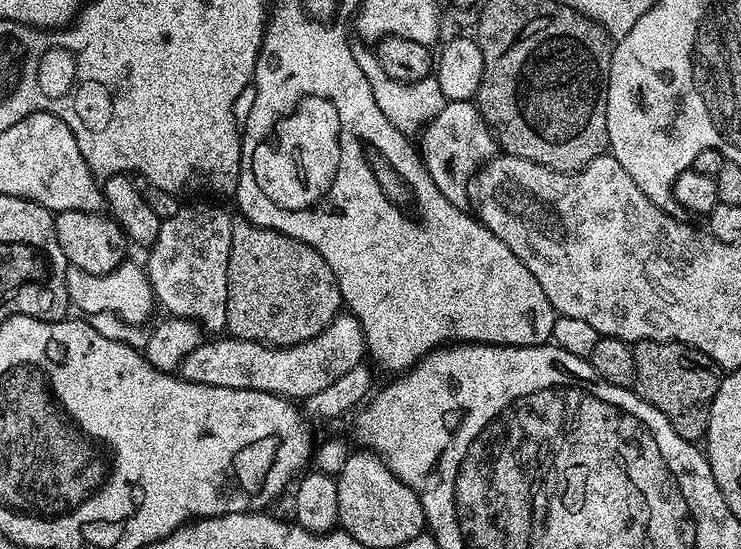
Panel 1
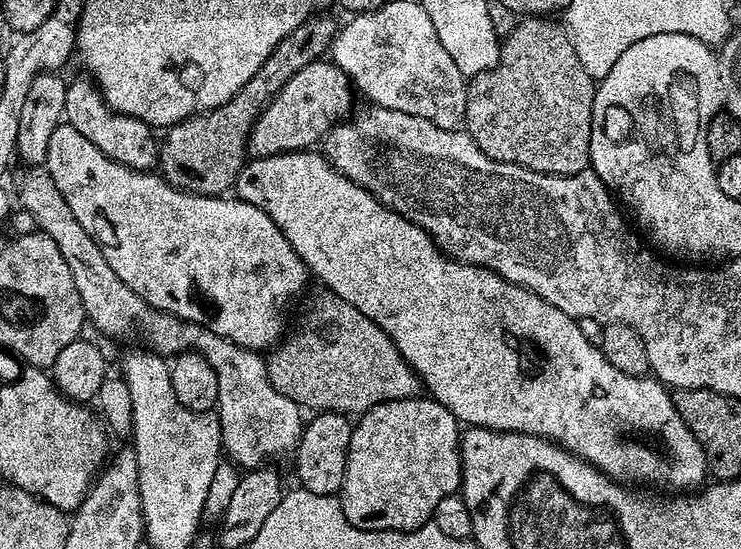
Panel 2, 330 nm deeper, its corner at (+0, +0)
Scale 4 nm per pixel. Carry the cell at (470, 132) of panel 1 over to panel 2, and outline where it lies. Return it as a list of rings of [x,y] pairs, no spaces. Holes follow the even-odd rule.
[[[324,58],[310,62],[260,111],[248,135],[248,156],[273,156],[319,145],[333,126],[349,119],[353,111],[352,96],[354,89],[349,78],[336,64]]]

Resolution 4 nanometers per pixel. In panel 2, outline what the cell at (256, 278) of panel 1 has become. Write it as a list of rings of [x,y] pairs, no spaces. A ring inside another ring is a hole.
[[[320,290],[309,302],[300,325],[291,332],[267,353],[266,363],[274,390],[286,394],[301,409],[363,414],[391,400],[421,395],[419,376],[400,357],[386,330],[330,291]]]

